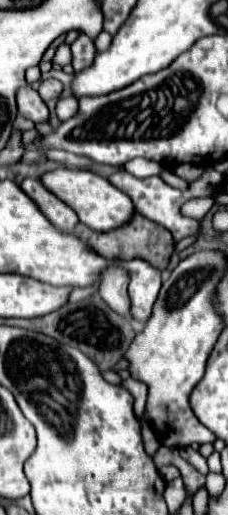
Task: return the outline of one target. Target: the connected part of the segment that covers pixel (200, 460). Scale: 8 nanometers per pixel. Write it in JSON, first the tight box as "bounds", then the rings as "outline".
{"bounds":[179,447,209,475],"outline":[[[186,447],[179,450],[180,456],[190,464],[193,464],[194,468],[203,475],[207,475],[209,472],[207,460],[199,451],[194,450],[192,447]]]}

